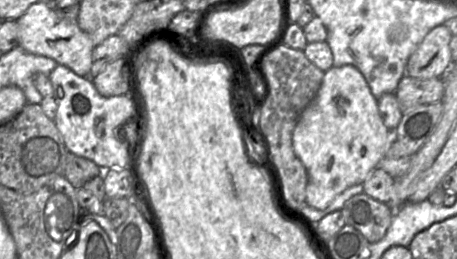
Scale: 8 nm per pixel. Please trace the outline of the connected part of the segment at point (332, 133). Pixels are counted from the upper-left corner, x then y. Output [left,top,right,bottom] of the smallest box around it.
[292,64,392,210]

